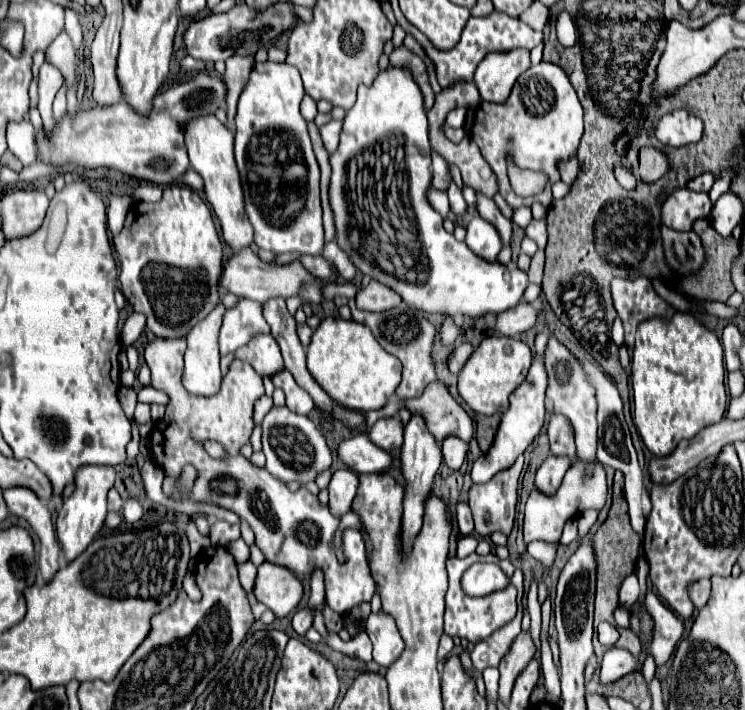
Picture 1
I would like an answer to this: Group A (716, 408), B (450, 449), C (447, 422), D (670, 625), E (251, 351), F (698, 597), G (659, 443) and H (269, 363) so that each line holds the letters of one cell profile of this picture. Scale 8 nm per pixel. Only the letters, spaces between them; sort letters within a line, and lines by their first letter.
A G
B
C
D
E H
F

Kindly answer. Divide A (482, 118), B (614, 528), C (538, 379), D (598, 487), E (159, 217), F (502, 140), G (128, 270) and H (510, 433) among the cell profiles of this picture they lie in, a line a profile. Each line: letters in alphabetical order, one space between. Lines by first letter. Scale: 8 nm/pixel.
A F
B
C H
D
E G

